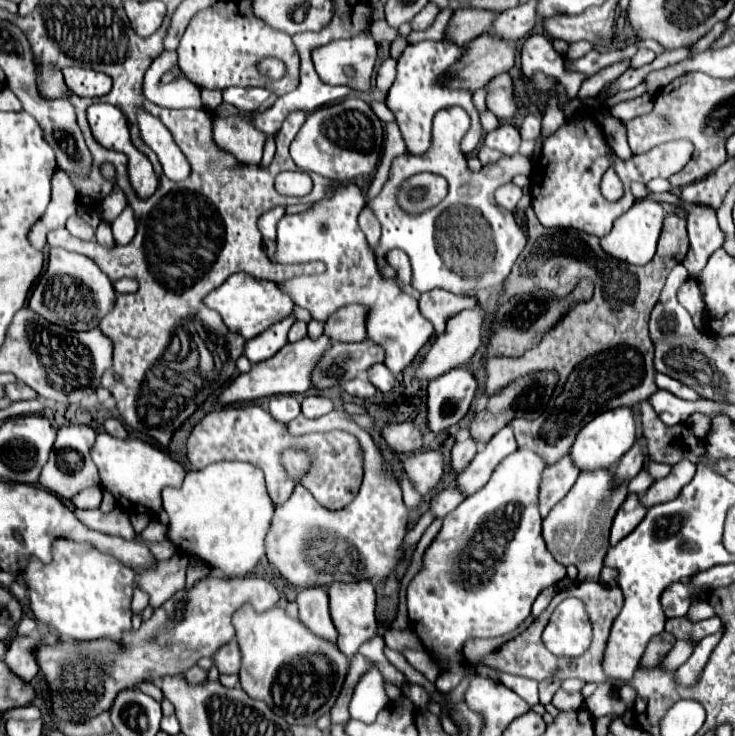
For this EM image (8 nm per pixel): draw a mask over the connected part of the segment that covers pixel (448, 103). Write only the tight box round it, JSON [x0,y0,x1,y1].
[387,41,483,155]

